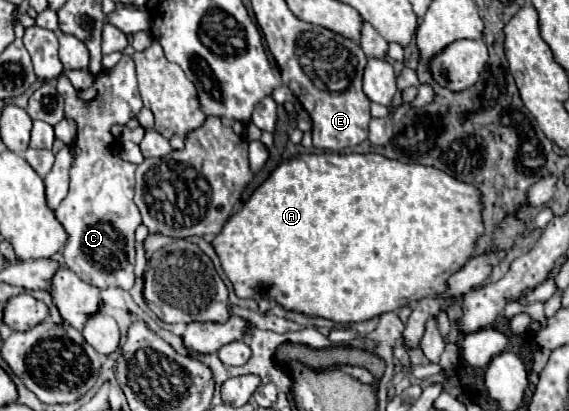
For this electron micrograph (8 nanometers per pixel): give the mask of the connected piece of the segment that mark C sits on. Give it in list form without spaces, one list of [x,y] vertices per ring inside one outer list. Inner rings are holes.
[[[123,54],[111,70],[103,70],[95,76],[91,88],[77,90],[67,76],[59,76],[57,90],[65,98],[65,118],[77,122],[69,194],[55,210],[57,220],[67,232],[67,242],[63,246],[65,264],[83,282],[97,288],[117,286],[131,290],[135,284],[135,230],[141,224],[141,214],[133,202],[137,166],[121,158],[121,146],[111,128],[127,124],[143,108],[135,64]]]

